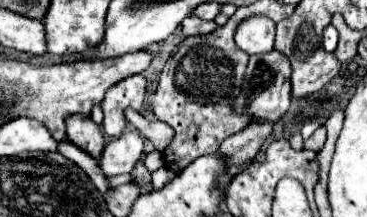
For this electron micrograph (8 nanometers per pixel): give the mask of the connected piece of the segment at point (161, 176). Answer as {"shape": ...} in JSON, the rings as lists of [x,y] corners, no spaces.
{"shape":[[[163,165],[163,167],[159,167],[155,173],[153,173],[153,189],[161,189],[167,181],[171,181],[175,177],[175,173],[167,167],[167,165]]]}

